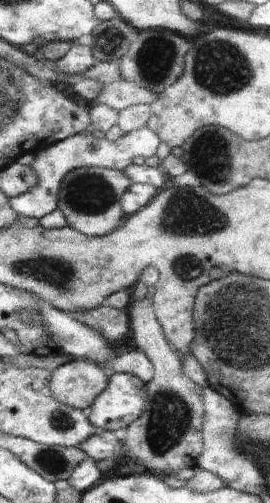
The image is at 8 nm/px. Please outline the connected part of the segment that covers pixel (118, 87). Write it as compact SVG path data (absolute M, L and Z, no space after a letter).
M121 78L119 81L103 85L97 94L96 103L119 111L135 104L151 104L153 99L155 94L148 89Z

